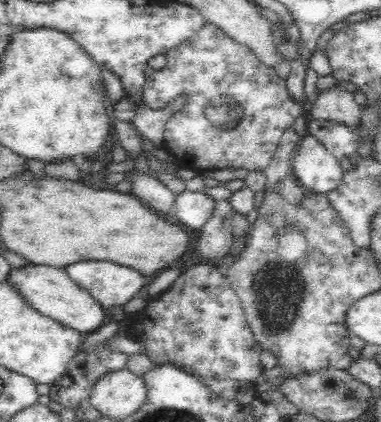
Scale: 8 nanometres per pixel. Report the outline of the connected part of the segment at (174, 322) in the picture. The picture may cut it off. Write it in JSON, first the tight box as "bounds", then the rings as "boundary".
{"bounds":[125,262,269,384],"boundary":[[[197,262],[195,265],[191,266],[191,268],[187,268],[187,270],[177,277],[166,290],[159,294],[159,296],[149,297],[149,300],[147,300],[146,306],[144,306],[143,309],[139,310],[137,313],[133,313],[132,315],[127,315],[125,322],[128,322],[131,326],[127,330],[127,336],[140,342],[143,347],[143,351],[140,352],[139,355],[149,358],[152,364],[175,365],[176,367],[185,370],[185,372],[197,377],[201,382],[205,382],[204,380],[206,378],[212,378],[215,380],[230,378],[233,380],[243,380],[243,382],[253,382],[254,384],[257,384],[257,382],[269,381],[262,377],[262,373],[265,371],[265,368],[261,365],[261,361],[259,361],[259,351],[262,349],[262,346],[260,346],[260,344],[255,340],[253,331],[250,329],[249,323],[247,322],[245,311],[241,306],[239,297],[236,295],[233,287],[229,284],[229,281],[225,278],[225,275],[221,275],[213,265],[209,265],[206,262]]]}

